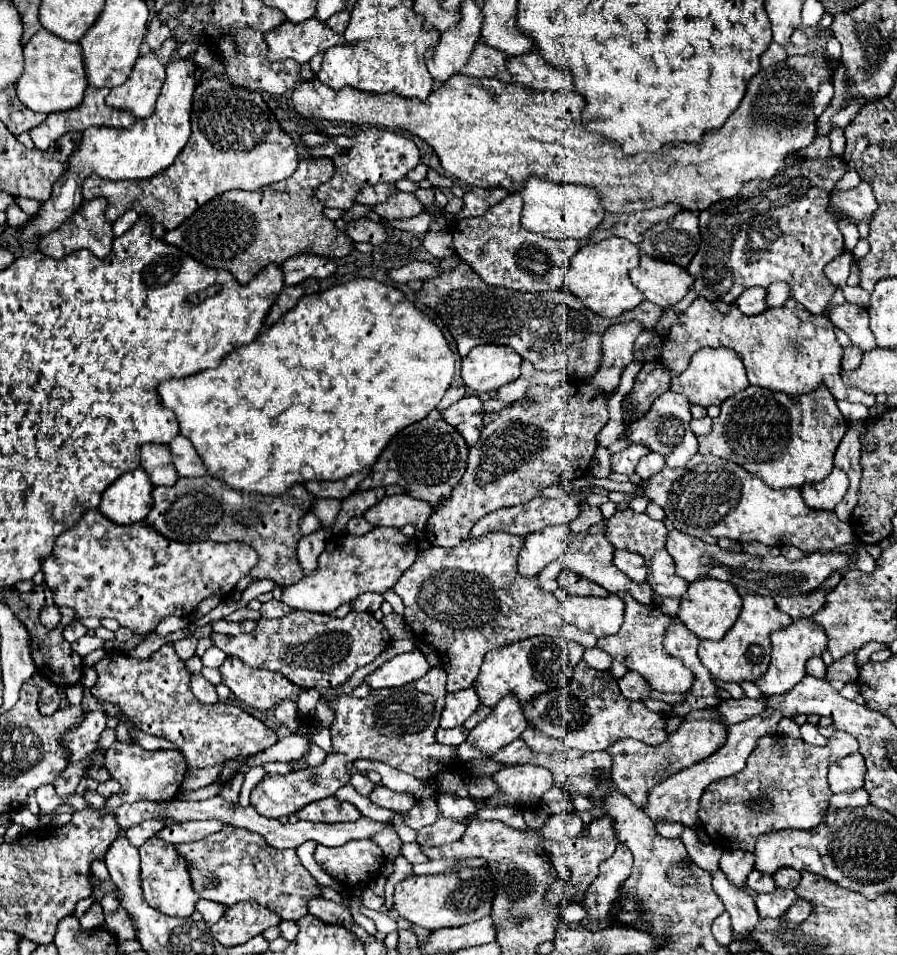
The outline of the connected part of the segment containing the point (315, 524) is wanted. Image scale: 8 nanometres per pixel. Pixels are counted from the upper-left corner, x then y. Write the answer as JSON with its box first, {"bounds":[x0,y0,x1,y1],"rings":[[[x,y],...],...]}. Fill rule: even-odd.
{"bounds":[300,512,320,534],"rings":[[[308,512],[302,520],[300,520],[300,530],[302,530],[302,534],[310,534],[310,532],[314,532],[314,530],[318,530],[320,528],[320,520],[312,514],[312,512]]]}

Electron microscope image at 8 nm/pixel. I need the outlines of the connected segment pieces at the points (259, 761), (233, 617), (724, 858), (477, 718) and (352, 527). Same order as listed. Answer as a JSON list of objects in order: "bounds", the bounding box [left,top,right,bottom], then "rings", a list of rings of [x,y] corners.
[{"bounds":[246,734,312,768],"rings":[[[290,734],[282,740],[278,740],[268,750],[264,750],[256,756],[248,756],[246,766],[254,768],[254,766],[262,766],[266,762],[292,762],[292,760],[298,760],[300,756],[304,756],[310,750],[310,746],[312,746],[312,742],[306,740],[304,736]]]},{"bounds":[226,608,260,622],"rings":[[[240,608],[240,610],[232,612],[232,614],[228,614],[228,616],[226,616],[226,620],[230,620],[230,622],[244,622],[244,620],[260,620],[260,612],[254,612],[254,610],[250,610],[250,608]]]},{"bounds":[720,850,754,886],"rings":[[[726,850],[720,856],[720,868],[726,874],[728,880],[732,880],[734,886],[746,886],[746,876],[754,868],[754,854],[752,852],[740,852],[740,850]]]},{"bounds":[464,706,492,730],"rings":[[[478,706],[478,710],[464,722],[464,728],[466,728],[466,730],[472,730],[474,726],[478,726],[478,724],[490,714],[490,710],[492,710],[492,708],[488,708],[488,706]]]},{"bounds":[348,516,374,536],"rings":[[[356,516],[356,518],[352,518],[352,520],[348,522],[348,532],[350,532],[352,536],[362,536],[364,532],[368,534],[372,528],[374,528],[374,526],[372,526],[370,522],[366,522],[364,516]]]}]

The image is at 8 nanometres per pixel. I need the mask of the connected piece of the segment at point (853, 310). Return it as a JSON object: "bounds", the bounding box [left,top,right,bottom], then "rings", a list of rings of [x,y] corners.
{"bounds":[830,304,876,352],"rings":[[[842,304],[836,306],[830,314],[830,320],[834,326],[844,330],[852,344],[862,348],[864,352],[876,348],[876,340],[868,328],[868,310],[854,306],[854,304]]]}

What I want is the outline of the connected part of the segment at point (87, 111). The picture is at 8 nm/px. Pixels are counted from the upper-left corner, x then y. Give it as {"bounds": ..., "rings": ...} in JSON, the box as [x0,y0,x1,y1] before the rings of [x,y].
{"bounds":[30,86,134,150],"rings":[[[88,86],[86,92],[84,92],[84,100],[82,100],[80,106],[76,106],[76,108],[72,108],[72,110],[66,110],[66,112],[52,112],[52,114],[46,116],[46,120],[44,120],[40,126],[36,126],[36,128],[30,130],[30,138],[32,138],[34,146],[36,146],[38,150],[46,150],[46,148],[48,148],[52,142],[56,142],[62,134],[66,134],[66,132],[84,132],[84,130],[90,128],[90,126],[126,128],[126,126],[134,124],[134,122],[132,122],[132,114],[108,106],[108,104],[104,102],[106,96],[108,96],[108,90],[106,90],[106,88],[100,90],[100,88]]]}

